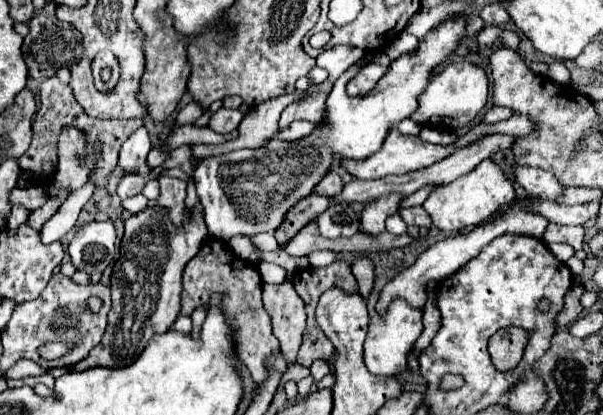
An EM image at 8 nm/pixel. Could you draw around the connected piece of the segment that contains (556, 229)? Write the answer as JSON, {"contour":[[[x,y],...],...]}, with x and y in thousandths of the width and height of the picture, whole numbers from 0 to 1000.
{"contour":[[[914,535],[900,564],[900,578],[904,583],[937,583],[950,593],[954,602],[964,602],[970,593],[970,554],[965,542],[927,542]]]}

